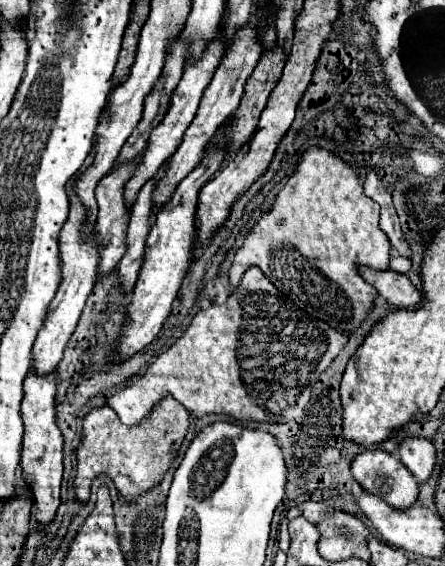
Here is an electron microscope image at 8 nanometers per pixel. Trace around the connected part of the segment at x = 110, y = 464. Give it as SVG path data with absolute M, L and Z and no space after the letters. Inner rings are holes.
M173 395L161 399L141 423L131 427L123 425L117 413L109 405L91 409L83 419L83 441L77 449L77 475L75 475L77 499L89 501L91 481L99 473L109 475L115 487L127 499L155 487L163 479L171 461L175 459L177 449L187 433L187 427L189 427L189 411L179 401L175 401Z

